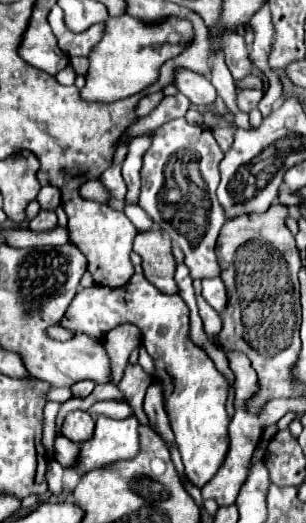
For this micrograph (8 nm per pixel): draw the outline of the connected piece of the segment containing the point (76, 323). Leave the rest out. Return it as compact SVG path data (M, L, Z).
M133 274L123 288L111 290L95 284L77 292L61 320L65 328L95 336L99 340L111 328L125 322L135 322L135 326L141 330L143 346L147 348L149 356L157 366L155 378L163 384L165 410L171 420L175 442L183 456L185 476L197 488L203 488L217 474L229 450L227 426L231 418L225 410L229 382L215 368L213 360L191 342L189 308L183 298L161 294L151 282L147 282L143 274Z

